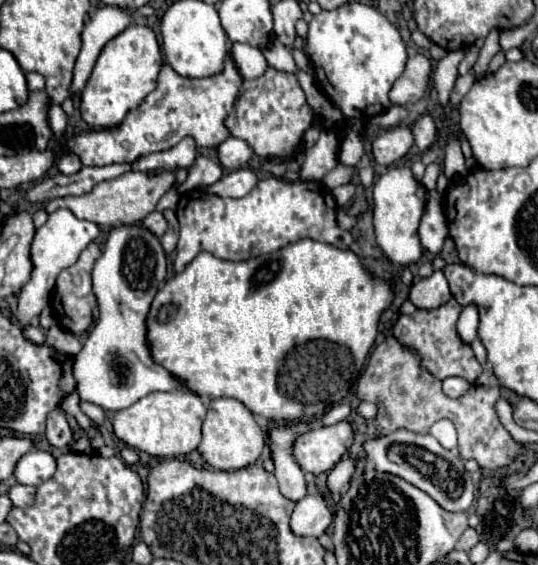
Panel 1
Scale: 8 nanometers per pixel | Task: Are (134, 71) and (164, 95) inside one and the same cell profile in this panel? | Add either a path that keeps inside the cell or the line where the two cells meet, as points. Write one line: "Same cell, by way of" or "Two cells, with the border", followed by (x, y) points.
Two cells, with the border (115, 126), (118, 126), (132, 109), (137, 109), (142, 104), (142, 101), (152, 91), (156, 90), (158, 77), (164, 61)

